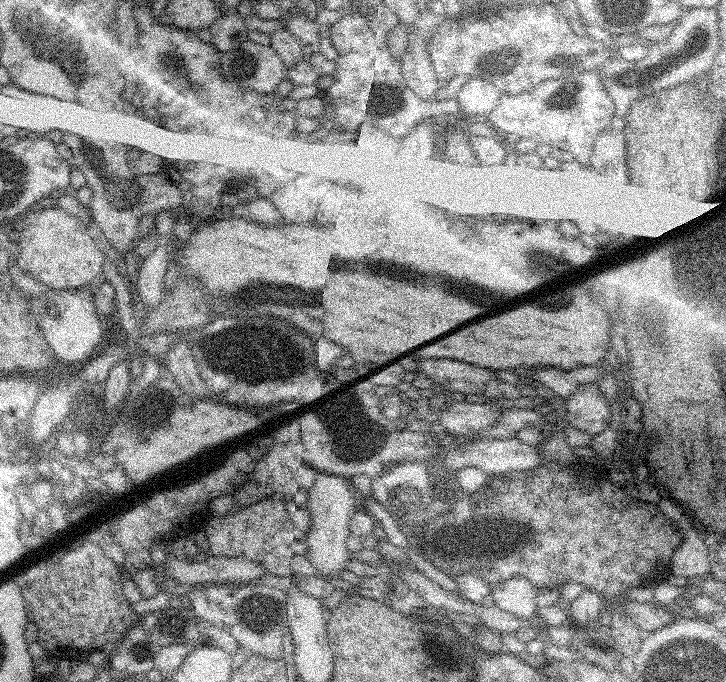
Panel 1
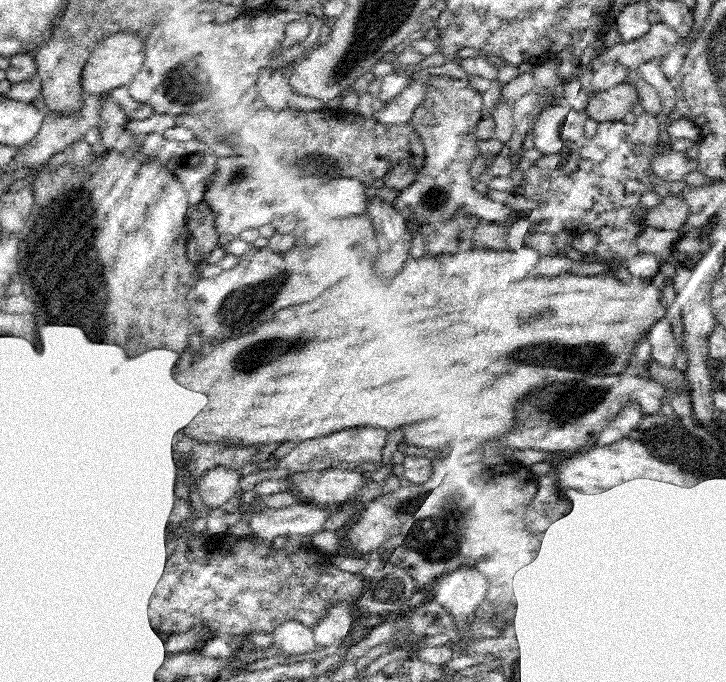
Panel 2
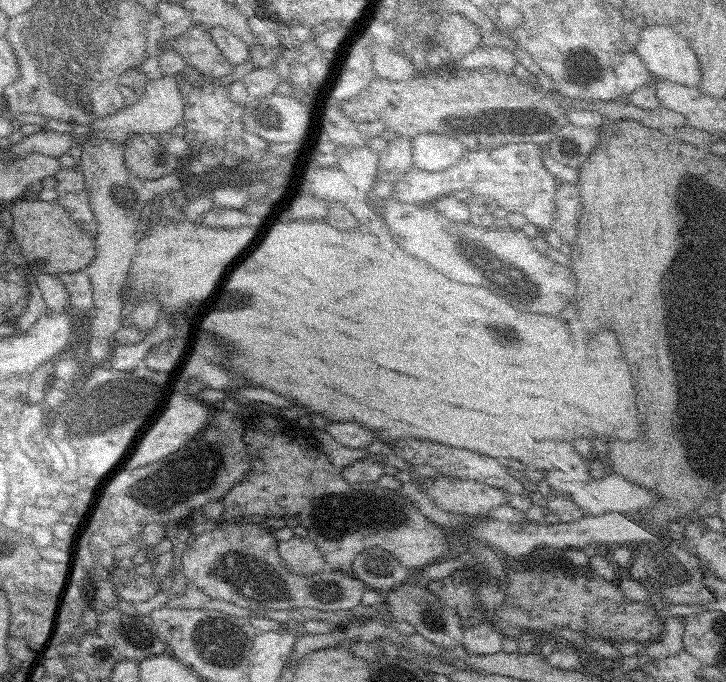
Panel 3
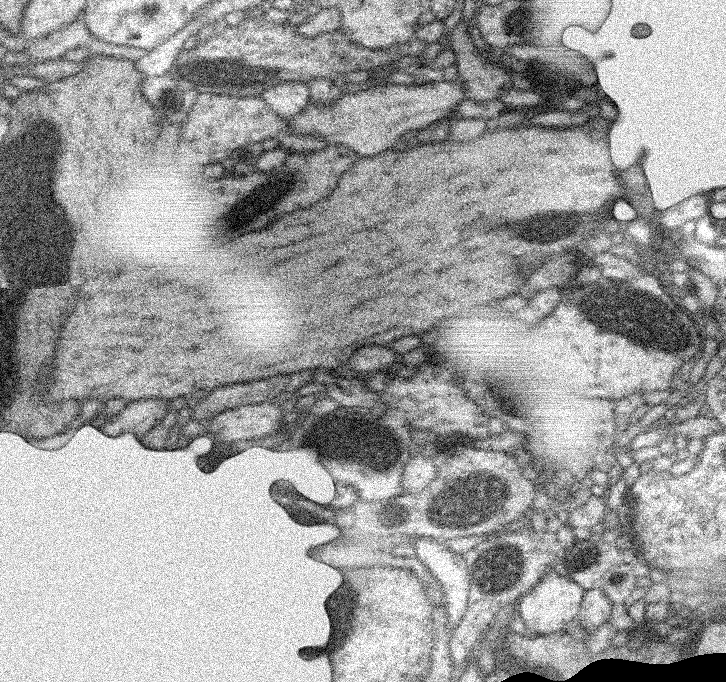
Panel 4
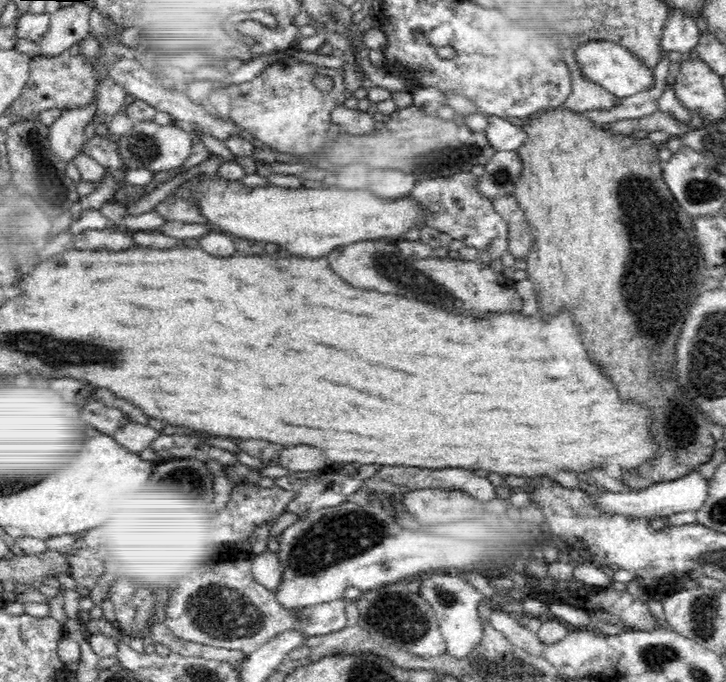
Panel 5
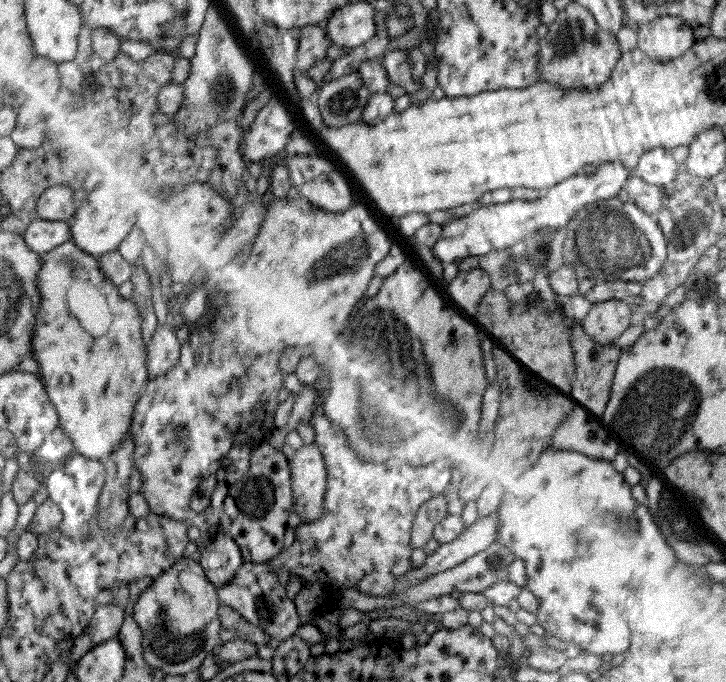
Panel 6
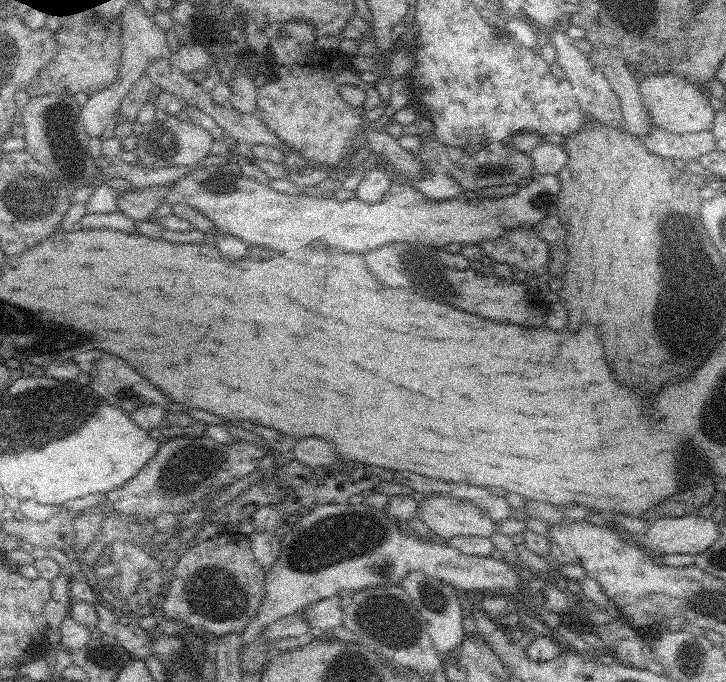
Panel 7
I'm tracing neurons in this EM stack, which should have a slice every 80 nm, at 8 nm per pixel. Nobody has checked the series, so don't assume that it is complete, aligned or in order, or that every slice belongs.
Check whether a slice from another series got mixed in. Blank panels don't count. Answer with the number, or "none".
6

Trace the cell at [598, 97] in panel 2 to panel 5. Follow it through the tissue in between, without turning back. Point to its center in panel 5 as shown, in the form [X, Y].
[68, 82]

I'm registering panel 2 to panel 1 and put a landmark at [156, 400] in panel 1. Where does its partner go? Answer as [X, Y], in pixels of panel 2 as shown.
[661, 433]

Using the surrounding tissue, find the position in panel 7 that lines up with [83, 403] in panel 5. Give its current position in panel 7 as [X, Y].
[102, 370]

